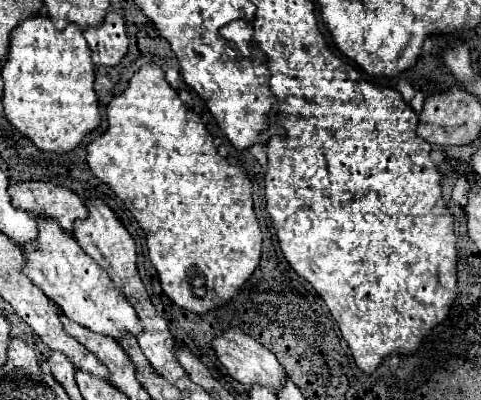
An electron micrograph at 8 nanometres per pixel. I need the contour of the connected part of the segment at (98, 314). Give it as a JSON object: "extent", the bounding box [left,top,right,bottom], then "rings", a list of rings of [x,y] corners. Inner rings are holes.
{"extent":[21,219,143,341],"rings":[[[35,219],[39,223],[39,239],[37,243],[21,247],[27,255],[23,273],[63,311],[63,315],[87,327],[89,331],[111,337],[115,341],[121,341],[125,335],[139,337],[139,333],[143,333],[143,325],[131,303],[123,297],[121,291],[115,289],[109,275],[99,265],[95,265],[93,259],[79,247],[79,243],[63,229],[59,229],[53,219]]]}

